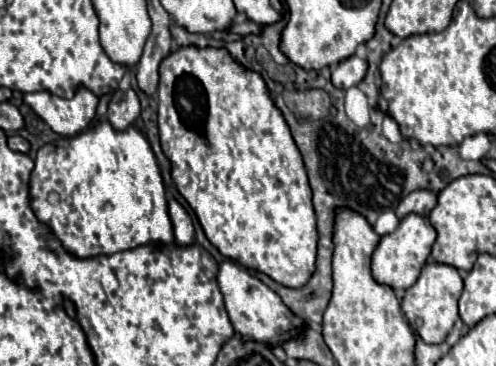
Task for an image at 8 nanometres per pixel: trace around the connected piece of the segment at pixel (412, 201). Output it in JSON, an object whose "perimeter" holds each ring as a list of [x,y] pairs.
{"perimeter":[[[418,189],[400,201],[400,205],[396,207],[396,217],[404,219],[410,213],[428,217],[428,213],[434,209],[434,205],[436,205],[436,193],[432,193],[428,189]]]}

